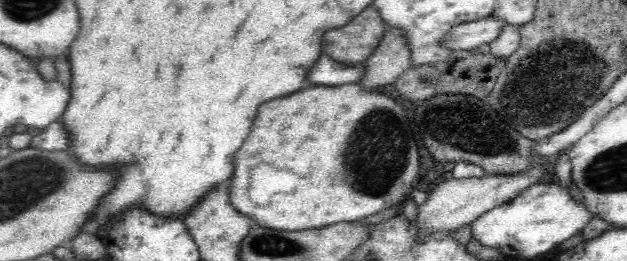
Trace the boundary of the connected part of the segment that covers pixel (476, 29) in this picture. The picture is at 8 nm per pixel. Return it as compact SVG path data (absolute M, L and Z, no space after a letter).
M480 18L476 22L468 22L464 26L454 26L448 34L444 34L438 42L440 50L478 50L478 46L488 44L498 38L500 30L506 22L498 22L498 18Z

